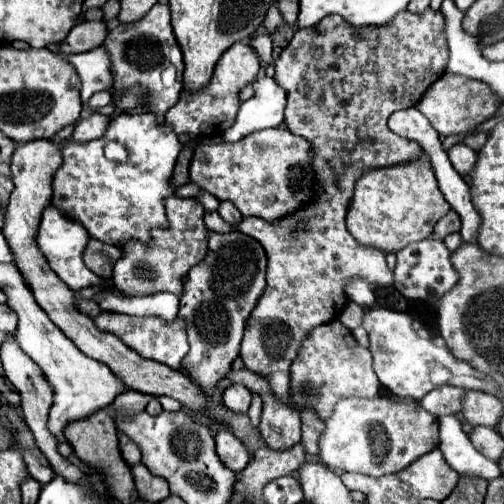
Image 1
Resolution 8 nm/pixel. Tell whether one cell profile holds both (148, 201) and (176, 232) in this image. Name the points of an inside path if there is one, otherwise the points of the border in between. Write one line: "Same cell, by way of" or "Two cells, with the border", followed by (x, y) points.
Two cells, with the border (120, 247), (132, 239), (148, 244), (151, 241), (150, 233), (152, 229), (167, 227), (168, 220), (164, 199), (176, 191)

